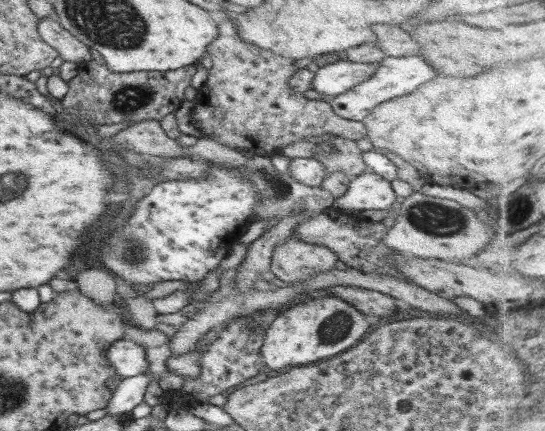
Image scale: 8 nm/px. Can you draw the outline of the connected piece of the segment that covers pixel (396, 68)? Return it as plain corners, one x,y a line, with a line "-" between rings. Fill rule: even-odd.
385,55
369,78
353,85
334,98
330,98
328,102
335,115
349,119
349,121
362,121
365,114
375,105
417,89
417,85
421,85
421,82
431,81
433,75
438,74
421,56
392,57

